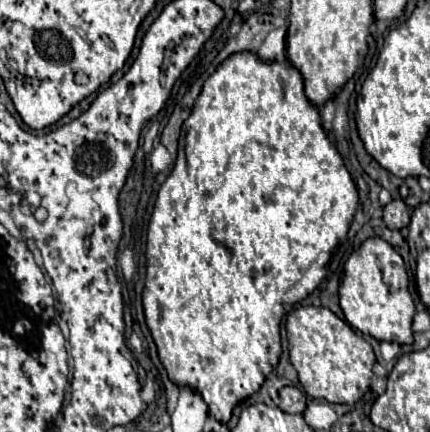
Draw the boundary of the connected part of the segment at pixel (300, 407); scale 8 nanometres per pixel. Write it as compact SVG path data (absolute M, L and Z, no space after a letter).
M284 386L280 390L280 410L288 414L300 414L306 408L306 396L296 386Z

